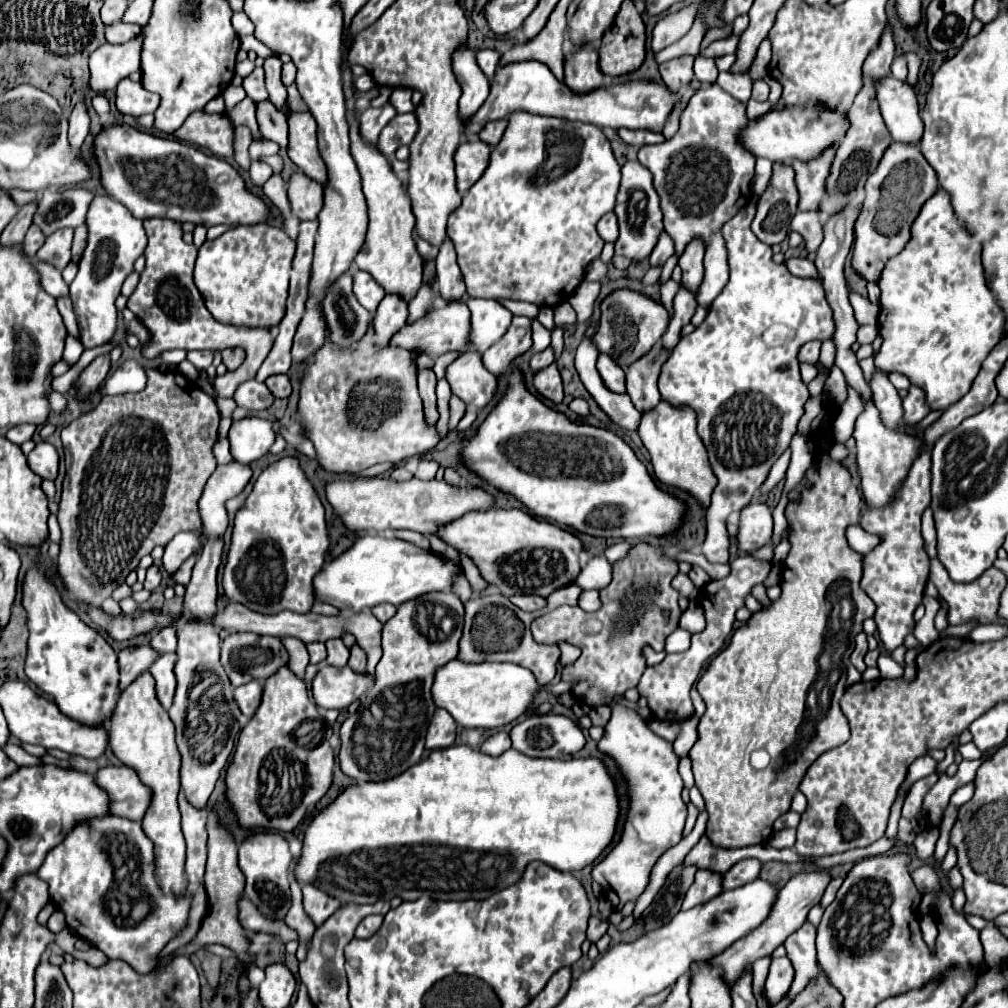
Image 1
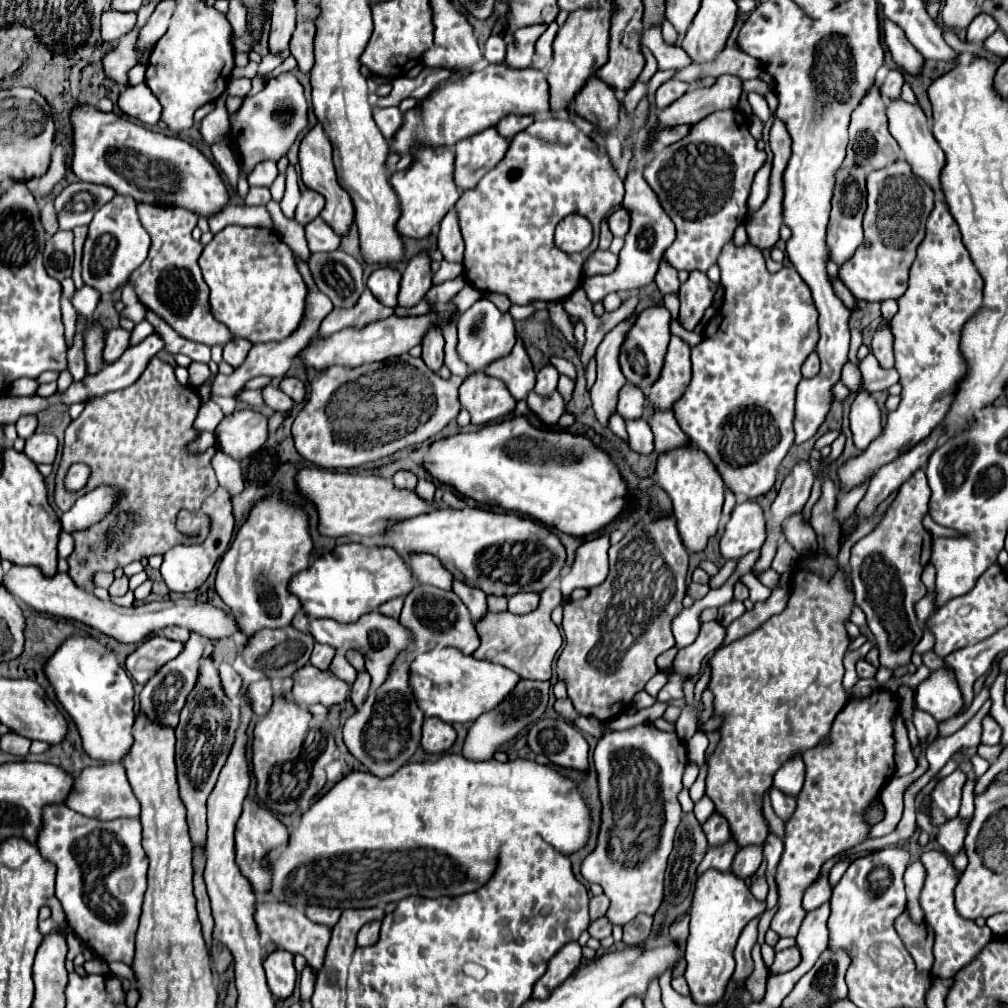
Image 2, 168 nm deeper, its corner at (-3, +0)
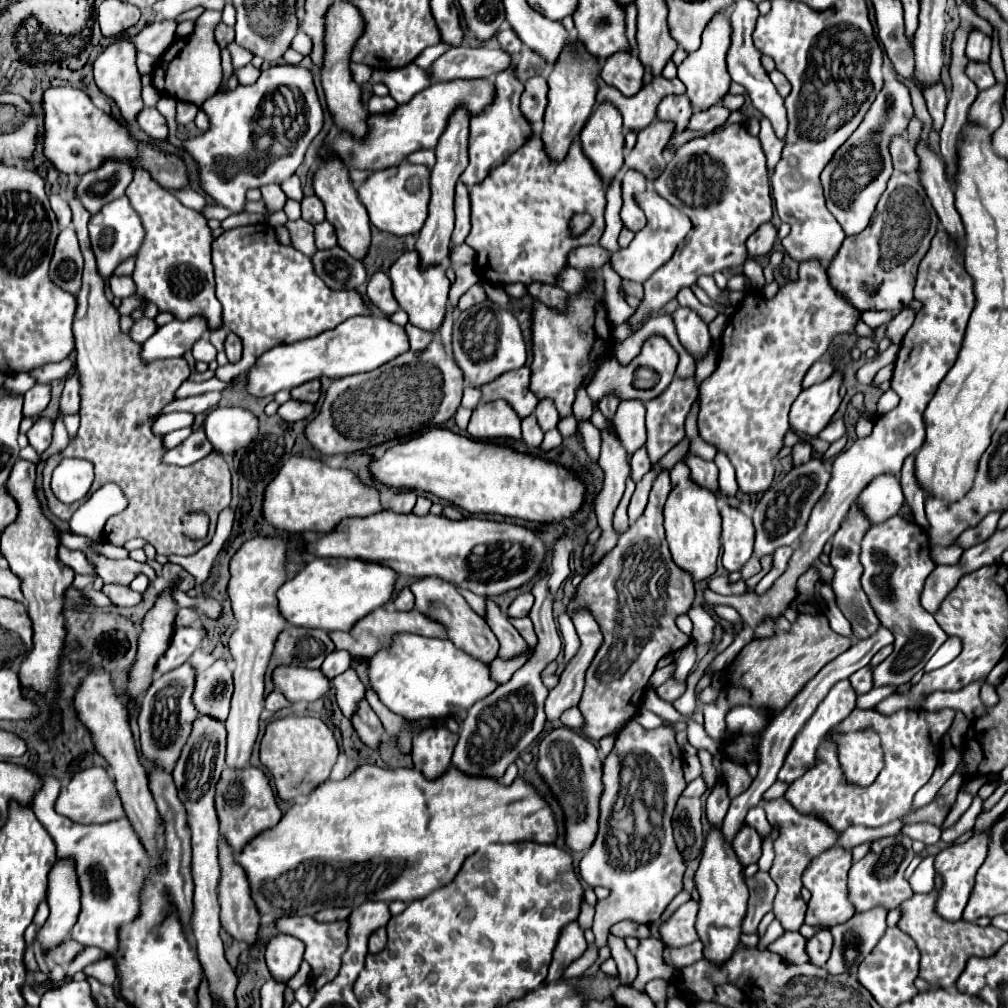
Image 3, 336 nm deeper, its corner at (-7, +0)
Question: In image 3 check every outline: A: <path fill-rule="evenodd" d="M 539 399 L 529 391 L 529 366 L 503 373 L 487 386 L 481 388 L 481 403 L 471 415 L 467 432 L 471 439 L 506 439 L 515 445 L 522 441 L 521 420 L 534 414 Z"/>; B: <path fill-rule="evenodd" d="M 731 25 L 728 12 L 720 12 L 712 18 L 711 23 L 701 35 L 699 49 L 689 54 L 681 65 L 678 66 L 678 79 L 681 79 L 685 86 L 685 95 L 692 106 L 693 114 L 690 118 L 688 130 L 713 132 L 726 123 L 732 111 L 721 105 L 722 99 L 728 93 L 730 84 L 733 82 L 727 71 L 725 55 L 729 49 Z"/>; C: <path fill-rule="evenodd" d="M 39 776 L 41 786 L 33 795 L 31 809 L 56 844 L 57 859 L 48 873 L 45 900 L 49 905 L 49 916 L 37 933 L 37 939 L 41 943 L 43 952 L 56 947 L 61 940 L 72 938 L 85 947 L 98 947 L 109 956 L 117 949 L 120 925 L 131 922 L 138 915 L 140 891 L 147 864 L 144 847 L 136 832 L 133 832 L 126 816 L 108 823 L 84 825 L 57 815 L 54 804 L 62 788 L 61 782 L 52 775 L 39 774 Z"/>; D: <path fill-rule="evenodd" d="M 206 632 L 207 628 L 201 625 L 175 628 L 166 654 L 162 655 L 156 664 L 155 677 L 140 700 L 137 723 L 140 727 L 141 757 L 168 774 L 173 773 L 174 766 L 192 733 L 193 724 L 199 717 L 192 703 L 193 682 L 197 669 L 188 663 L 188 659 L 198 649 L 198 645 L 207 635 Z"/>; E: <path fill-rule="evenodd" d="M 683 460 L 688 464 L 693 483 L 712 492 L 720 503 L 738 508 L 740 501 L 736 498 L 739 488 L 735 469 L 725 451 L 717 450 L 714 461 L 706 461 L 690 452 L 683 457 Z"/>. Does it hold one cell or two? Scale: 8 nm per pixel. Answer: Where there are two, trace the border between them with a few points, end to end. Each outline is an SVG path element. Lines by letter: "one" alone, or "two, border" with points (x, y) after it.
A: two, border (481, 402), (491, 402), (500, 399), (521, 419)
B: two, border (720, 104), (716, 103), (706, 110), (693, 112)
C: two, border (57, 858), (70, 857), (74, 861), (80, 890), (80, 910), (70, 930), (70, 937)
D: two, border (187, 662), (183, 662), (164, 674), (155, 676)
E: two, border (713, 461), (718, 471), (717, 482), (719, 488), (727, 495), (735, 496)

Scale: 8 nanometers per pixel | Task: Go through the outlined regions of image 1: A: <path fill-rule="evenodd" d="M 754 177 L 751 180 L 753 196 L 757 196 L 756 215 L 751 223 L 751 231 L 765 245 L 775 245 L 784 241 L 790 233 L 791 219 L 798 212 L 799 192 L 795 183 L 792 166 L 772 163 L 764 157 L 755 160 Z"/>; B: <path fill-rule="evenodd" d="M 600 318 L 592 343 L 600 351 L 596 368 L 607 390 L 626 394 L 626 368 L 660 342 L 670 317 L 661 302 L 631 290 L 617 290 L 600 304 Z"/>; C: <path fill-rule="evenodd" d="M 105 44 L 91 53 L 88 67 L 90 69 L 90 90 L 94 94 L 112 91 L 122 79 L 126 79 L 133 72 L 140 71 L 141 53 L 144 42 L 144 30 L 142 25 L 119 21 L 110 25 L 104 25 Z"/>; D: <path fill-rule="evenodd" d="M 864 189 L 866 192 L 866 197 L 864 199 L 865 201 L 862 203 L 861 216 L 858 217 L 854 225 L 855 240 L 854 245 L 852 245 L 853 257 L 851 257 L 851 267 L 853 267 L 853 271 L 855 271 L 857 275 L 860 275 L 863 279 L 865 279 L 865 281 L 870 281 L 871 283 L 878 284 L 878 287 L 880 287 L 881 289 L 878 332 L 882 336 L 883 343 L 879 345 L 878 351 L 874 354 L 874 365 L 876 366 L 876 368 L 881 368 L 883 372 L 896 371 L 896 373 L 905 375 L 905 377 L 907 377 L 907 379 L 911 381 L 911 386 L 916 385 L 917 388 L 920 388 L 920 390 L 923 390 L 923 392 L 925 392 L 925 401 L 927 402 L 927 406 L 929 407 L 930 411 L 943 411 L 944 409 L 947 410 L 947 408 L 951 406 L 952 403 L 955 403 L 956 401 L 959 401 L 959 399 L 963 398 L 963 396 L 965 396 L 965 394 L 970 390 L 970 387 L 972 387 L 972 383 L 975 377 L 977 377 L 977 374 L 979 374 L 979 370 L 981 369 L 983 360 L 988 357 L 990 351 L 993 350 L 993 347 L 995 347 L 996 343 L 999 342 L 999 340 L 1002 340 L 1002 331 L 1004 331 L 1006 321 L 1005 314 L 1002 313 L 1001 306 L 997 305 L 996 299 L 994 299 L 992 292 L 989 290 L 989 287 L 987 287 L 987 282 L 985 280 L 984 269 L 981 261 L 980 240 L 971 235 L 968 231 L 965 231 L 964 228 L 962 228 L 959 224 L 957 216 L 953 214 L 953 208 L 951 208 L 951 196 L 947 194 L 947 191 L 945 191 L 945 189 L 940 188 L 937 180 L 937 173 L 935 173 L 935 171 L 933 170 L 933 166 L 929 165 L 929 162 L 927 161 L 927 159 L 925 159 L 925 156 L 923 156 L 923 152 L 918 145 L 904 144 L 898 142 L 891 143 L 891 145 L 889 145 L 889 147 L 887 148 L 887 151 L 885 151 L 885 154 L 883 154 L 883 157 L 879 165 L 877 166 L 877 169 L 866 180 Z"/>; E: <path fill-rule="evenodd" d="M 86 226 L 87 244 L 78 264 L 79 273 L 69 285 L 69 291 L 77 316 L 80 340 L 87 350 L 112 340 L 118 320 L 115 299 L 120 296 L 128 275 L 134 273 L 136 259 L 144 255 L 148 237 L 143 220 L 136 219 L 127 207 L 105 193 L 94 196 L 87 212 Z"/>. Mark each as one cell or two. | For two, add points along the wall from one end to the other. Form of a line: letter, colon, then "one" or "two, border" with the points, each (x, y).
A: two, border (773, 163), (768, 185), (758, 198)
B: two, border (600, 353), (606, 353), (624, 371)
C: two, border (142, 28), (133, 38), (127, 41), (120, 43), (106, 42)
D: two, border (939, 187), (922, 205), (910, 227), (910, 238), (885, 264), (878, 283)
E: one

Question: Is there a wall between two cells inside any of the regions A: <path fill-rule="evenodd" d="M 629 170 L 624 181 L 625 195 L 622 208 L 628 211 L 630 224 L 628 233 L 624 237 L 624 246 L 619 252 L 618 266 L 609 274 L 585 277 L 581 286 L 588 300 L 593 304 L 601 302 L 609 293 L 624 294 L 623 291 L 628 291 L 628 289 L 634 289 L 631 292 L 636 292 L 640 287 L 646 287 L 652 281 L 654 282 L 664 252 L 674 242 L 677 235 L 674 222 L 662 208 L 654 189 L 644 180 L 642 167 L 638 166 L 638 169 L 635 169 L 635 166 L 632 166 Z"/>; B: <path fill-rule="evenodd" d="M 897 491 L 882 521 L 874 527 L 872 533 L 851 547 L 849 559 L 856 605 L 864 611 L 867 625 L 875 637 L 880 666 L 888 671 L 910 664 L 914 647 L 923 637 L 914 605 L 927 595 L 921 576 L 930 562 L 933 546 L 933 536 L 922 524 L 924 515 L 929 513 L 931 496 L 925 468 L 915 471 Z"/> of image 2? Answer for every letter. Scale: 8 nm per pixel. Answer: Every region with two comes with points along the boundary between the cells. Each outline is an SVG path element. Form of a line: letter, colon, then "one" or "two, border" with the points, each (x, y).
A: one
B: one

